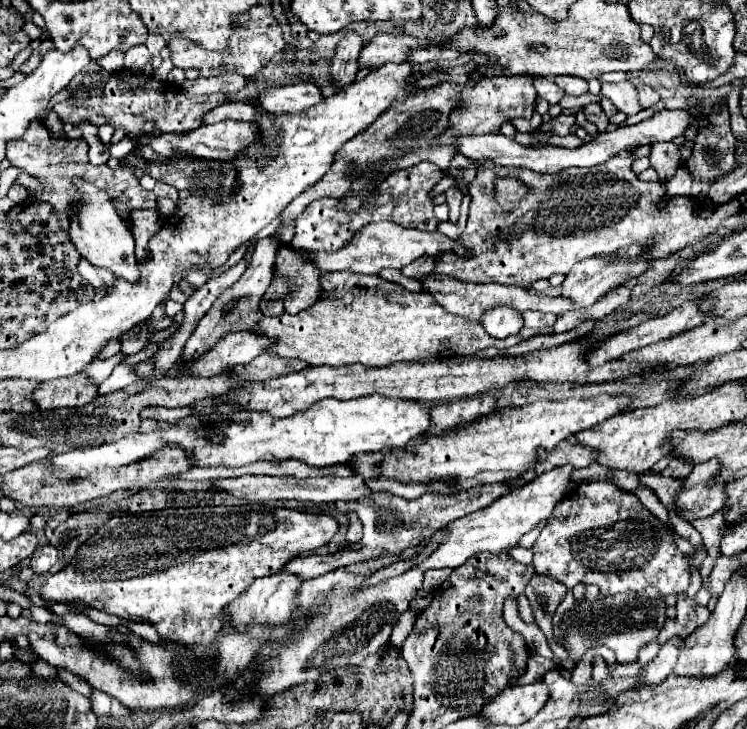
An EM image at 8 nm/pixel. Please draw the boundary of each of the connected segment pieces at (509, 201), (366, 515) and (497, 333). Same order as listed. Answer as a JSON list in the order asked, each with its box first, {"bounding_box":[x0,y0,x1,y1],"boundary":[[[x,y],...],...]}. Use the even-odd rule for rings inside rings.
[{"bounding_box":[496,177,528,211],"boundary":[[[502,177],[496,181],[496,197],[498,197],[498,205],[500,211],[510,211],[516,207],[516,201],[520,201],[520,197],[524,197],[522,193],[528,193],[526,185],[520,185],[520,181],[512,179],[512,177]]]},{"bounding_box":[326,483,508,569],"boundary":[[[490,483],[490,485],[482,485],[482,487],[474,487],[468,489],[460,495],[454,497],[444,497],[438,493],[426,493],[420,499],[404,499],[392,493],[370,493],[366,497],[360,497],[356,501],[338,501],[338,509],[342,513],[348,511],[356,511],[362,525],[364,525],[364,535],[358,543],[352,543],[348,548],[341,545],[335,538],[326,545],[327,547],[335,547],[334,553],[334,569],[340,568],[340,565],[350,565],[356,561],[366,561],[368,557],[380,557],[384,553],[400,553],[406,547],[418,545],[422,541],[426,541],[434,531],[442,529],[444,525],[448,525],[450,521],[454,521],[456,517],[464,517],[476,509],[484,509],[486,505],[490,505],[492,501],[496,501],[498,497],[506,495],[508,487],[504,483]],[[337,545],[337,546],[336,546]]]},{"bounding_box":[484,307,524,339],"boundary":[[[494,307],[484,313],[484,329],[494,339],[506,339],[524,327],[522,313],[512,307]]]}]

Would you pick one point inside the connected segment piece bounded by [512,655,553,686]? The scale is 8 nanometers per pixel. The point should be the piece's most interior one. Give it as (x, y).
(537, 665)

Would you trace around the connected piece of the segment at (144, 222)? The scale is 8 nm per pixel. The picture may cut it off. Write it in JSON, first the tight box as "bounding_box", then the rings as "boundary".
{"bounding_box":[130,209,162,247],"boundary":[[[146,209],[146,211],[132,211],[130,217],[130,231],[134,235],[134,241],[136,241],[136,247],[146,247],[148,245],[148,239],[150,235],[154,235],[162,221],[158,219],[156,211],[154,209]]]}

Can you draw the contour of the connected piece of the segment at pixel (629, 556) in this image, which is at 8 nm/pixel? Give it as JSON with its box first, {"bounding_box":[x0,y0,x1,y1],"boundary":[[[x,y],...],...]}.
{"bounding_box":[534,481,690,595],"boundary":[[[592,481],[578,485],[564,501],[558,501],[546,527],[540,531],[534,551],[534,567],[536,573],[548,575],[564,583],[572,589],[576,583],[598,585],[600,593],[616,595],[626,591],[642,591],[648,585],[654,585],[662,591],[662,595],[684,593],[690,585],[690,569],[686,557],[676,549],[670,531],[662,529],[658,537],[658,519],[650,515],[640,499],[632,493],[622,493],[614,483],[608,481]]]}

